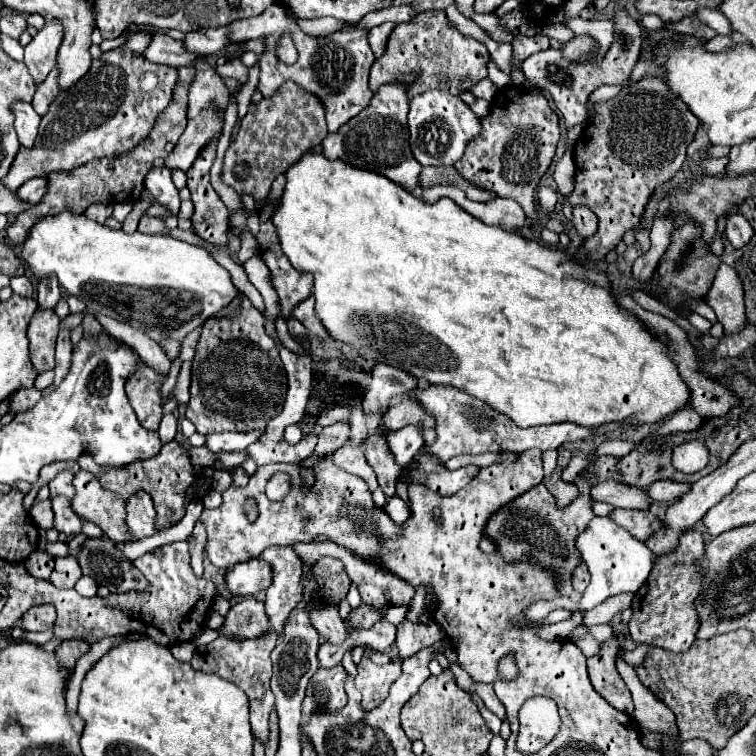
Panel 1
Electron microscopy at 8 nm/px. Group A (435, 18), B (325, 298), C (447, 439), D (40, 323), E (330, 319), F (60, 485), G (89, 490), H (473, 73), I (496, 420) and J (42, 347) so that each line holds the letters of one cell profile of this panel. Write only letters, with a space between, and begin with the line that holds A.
A H
B E
C I
D J
F
G

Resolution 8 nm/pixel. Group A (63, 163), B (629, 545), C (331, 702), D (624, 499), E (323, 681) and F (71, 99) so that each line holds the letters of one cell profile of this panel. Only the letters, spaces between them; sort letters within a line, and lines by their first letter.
A F
B
C E
D

